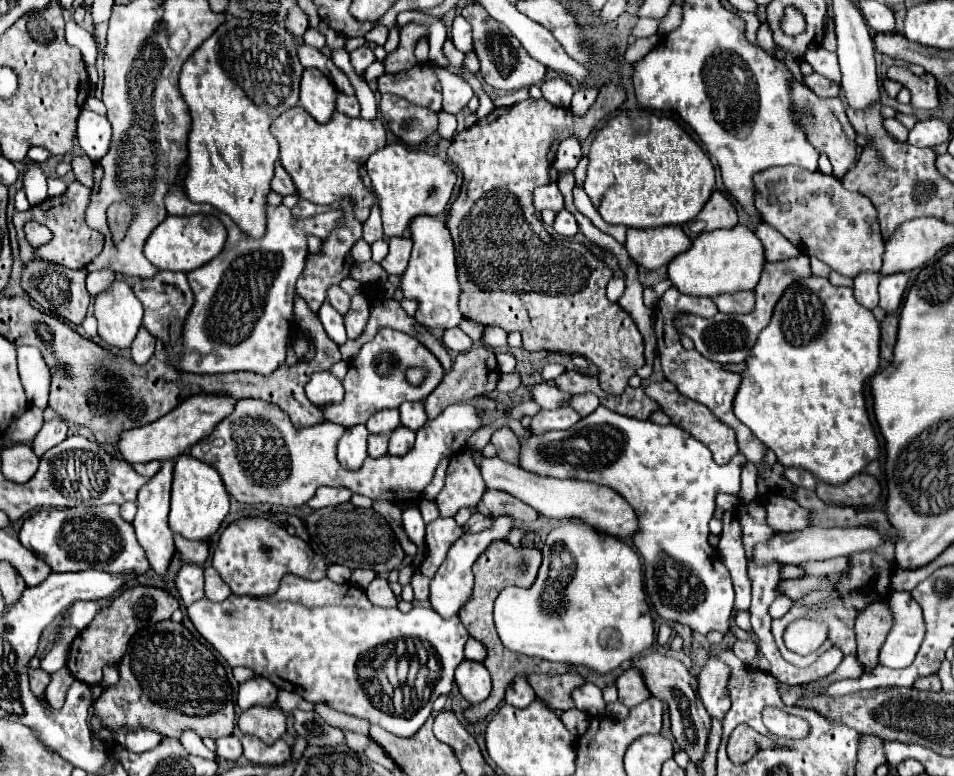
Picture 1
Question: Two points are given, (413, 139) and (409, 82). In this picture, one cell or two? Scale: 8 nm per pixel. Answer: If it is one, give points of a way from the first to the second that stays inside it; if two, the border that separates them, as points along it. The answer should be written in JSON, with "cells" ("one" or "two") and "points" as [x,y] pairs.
{"cells":"two","points":[[378,97],[385,94],[397,95],[411,104],[438,113]]}

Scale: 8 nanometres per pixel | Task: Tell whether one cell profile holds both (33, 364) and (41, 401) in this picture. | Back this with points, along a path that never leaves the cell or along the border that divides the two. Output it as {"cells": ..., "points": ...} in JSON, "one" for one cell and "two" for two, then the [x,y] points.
{"cells":"one","points":[[36,383]]}

